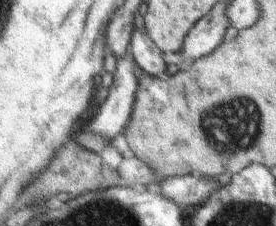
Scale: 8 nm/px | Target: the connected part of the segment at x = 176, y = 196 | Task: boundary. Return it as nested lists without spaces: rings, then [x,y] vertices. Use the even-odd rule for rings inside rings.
[[[193,175],[173,176],[161,181],[155,189],[182,208],[202,205],[218,188],[220,183]]]

